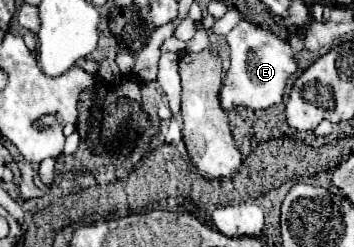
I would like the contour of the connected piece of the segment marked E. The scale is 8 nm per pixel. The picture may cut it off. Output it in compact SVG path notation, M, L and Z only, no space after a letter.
M244 19L227 33L225 39L231 47L231 69L221 91L223 109L237 105L243 105L247 109L269 109L281 103L285 83L289 75L297 71L291 45L287 41L277 39L271 31L263 31L261 27L251 25Z

